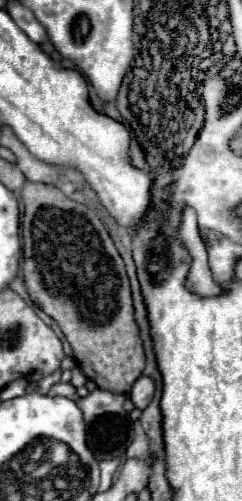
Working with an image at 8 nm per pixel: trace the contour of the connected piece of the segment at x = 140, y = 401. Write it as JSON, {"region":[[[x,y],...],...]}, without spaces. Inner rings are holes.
{"region":[[[141,375],[141,377],[135,381],[133,389],[131,389],[131,401],[135,403],[135,407],[145,409],[145,407],[151,403],[153,393],[155,393],[155,383],[153,383],[153,379],[147,377],[147,375]]]}

